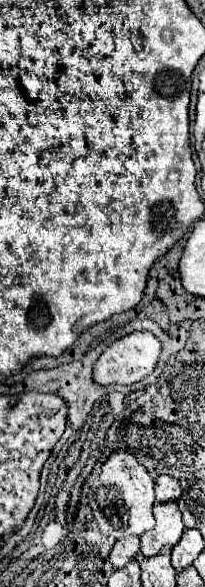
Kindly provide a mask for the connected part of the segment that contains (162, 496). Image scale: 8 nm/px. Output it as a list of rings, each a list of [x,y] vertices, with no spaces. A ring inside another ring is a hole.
[[[158,476],[156,478],[156,500],[158,502],[172,502],[182,495],[178,480],[172,476]]]

